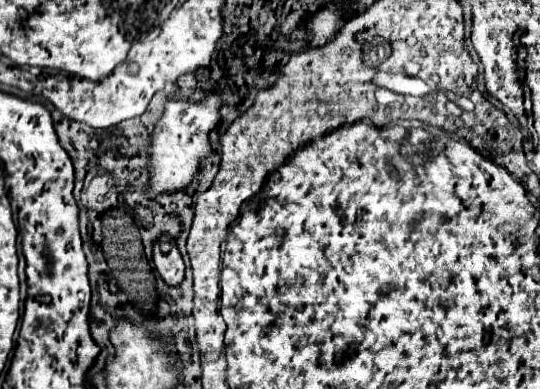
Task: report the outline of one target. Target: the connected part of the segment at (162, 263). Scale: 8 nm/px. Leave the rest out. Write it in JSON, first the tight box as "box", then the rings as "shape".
{"box":[152,234,184,286],"shape":[[[160,234],[160,238],[154,242],[152,260],[154,260],[158,274],[164,278],[166,284],[176,286],[182,282],[184,262],[182,262],[178,246],[174,244],[174,238],[170,234]]]}

